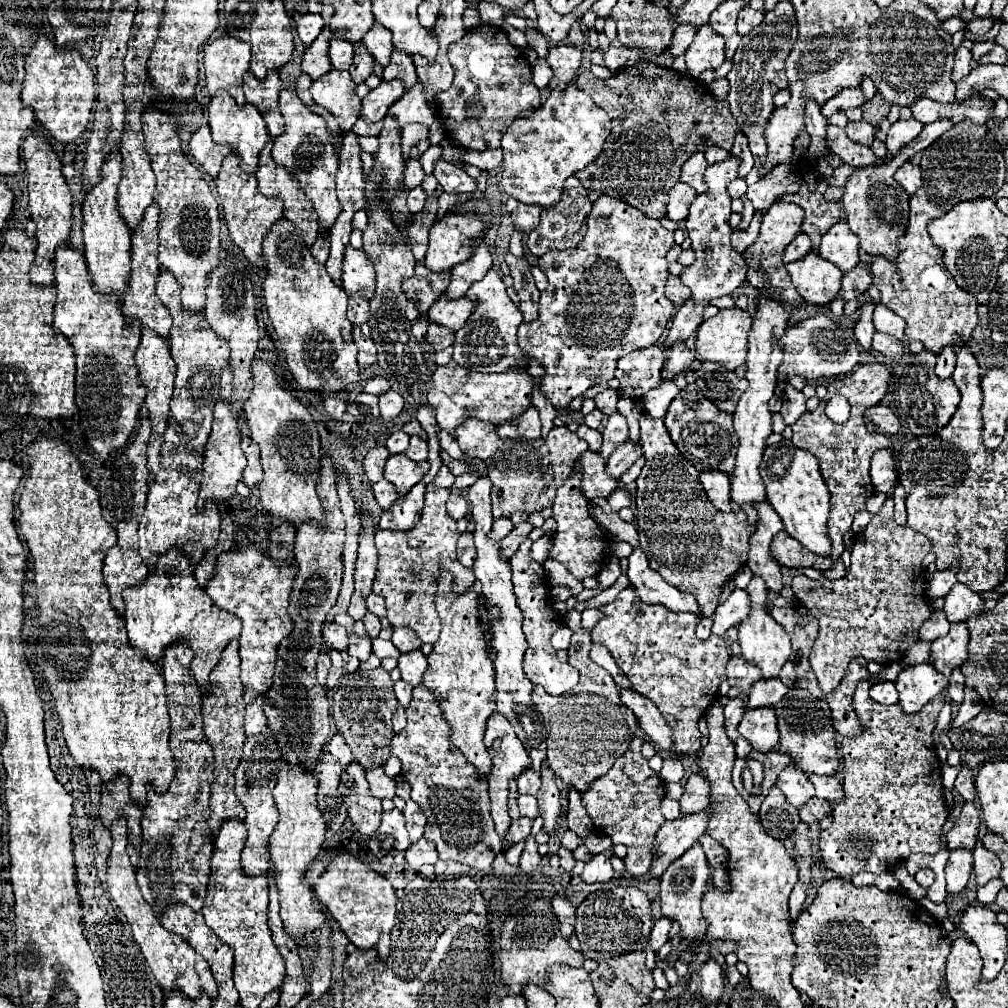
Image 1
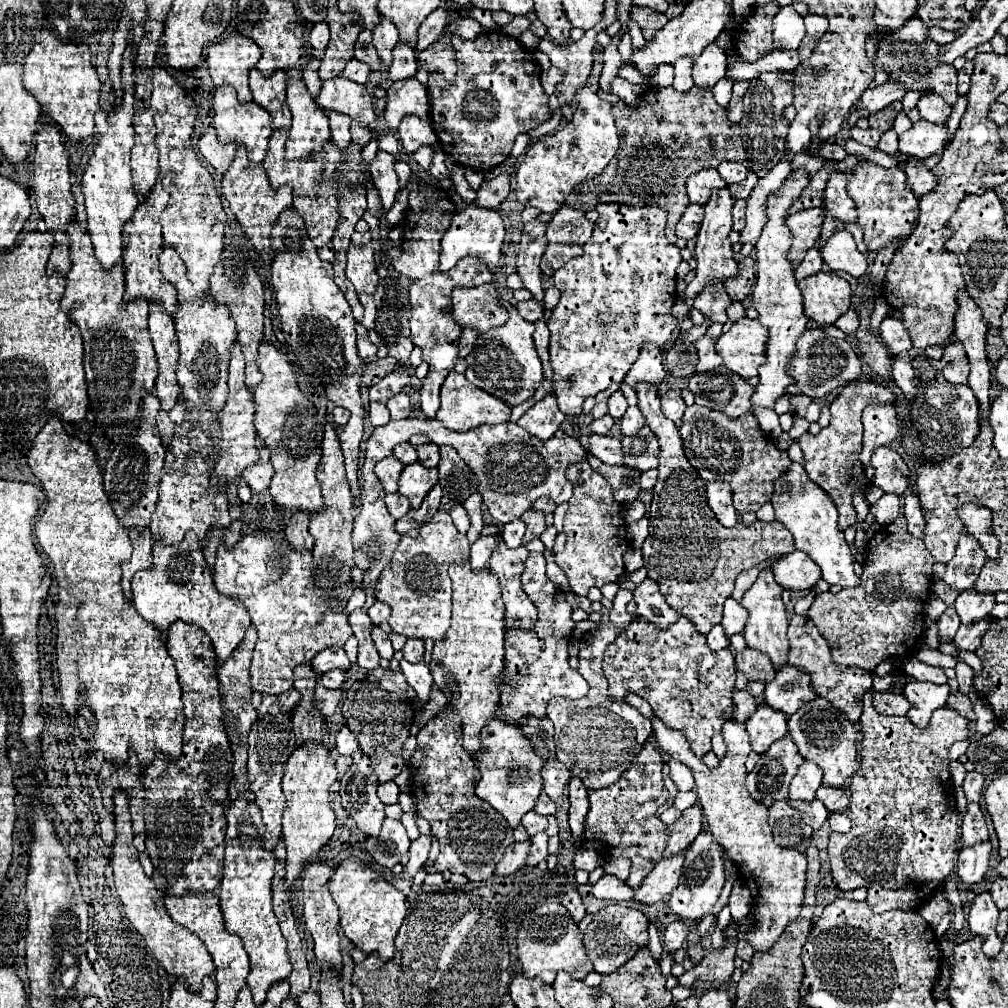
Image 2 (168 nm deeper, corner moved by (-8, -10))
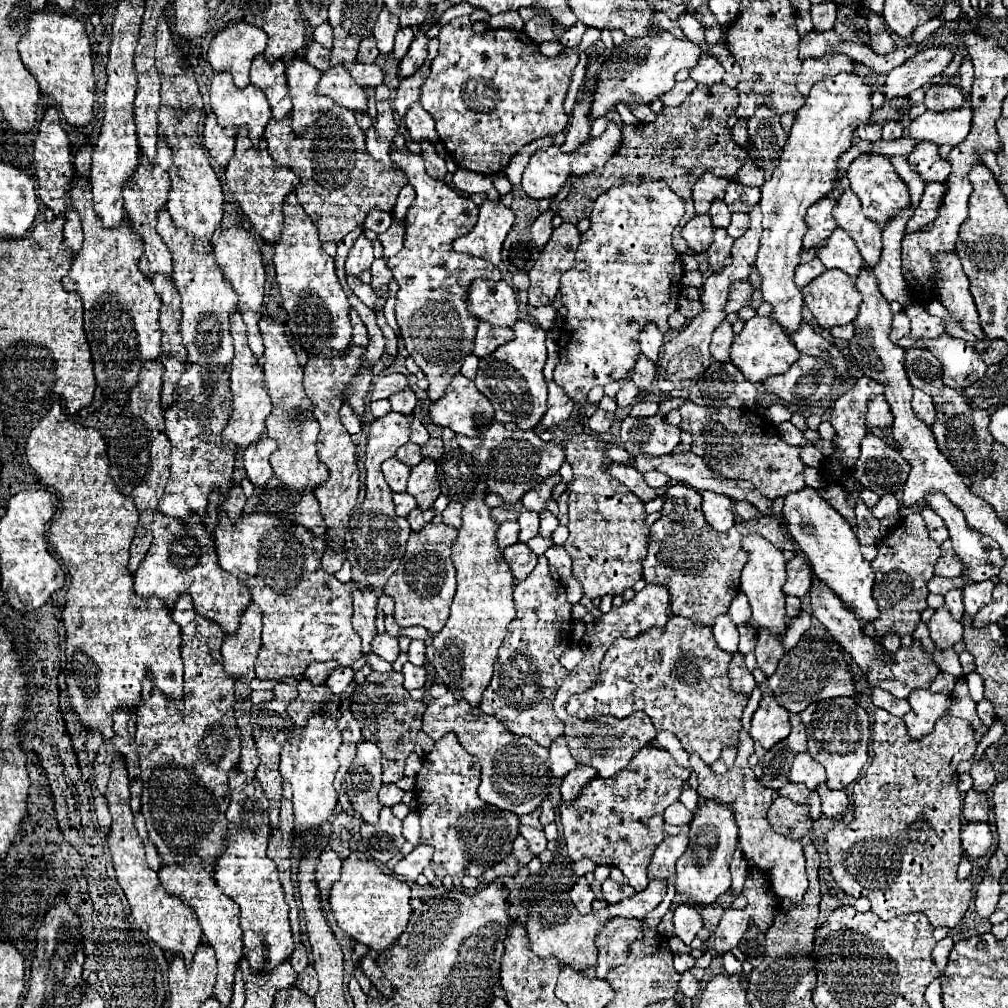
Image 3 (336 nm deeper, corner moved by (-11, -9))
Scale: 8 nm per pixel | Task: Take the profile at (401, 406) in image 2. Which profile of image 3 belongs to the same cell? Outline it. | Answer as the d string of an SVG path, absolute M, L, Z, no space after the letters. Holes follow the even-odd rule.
M405 387L403 391L399 391L399 393L391 395L391 397L389 397L389 401L391 401L393 411L403 413L403 415L411 415L411 413L413 413L413 409L415 409L415 403L417 403L415 393L413 393L413 389L411 389L411 387Z

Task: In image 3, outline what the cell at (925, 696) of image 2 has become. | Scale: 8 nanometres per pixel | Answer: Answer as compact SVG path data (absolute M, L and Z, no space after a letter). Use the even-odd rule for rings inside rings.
M917 689L907 697L911 711L903 717L911 739L929 735L941 715L947 713L951 699L943 693L931 693L929 689Z

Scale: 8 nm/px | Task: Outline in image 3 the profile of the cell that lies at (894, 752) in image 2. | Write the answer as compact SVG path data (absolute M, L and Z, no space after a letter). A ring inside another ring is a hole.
M877 709L873 715L873 759L865 775L853 788L855 819L847 825L835 823L827 833L829 871L837 885L851 897L867 897L871 911L883 921L901 913L923 911L933 927L955 927L967 913L973 883L957 879L957 865L963 857L959 833L962 829L962 800L957 789L957 765L975 755L975 739L969 721L943 715L931 735L913 741L901 717Z

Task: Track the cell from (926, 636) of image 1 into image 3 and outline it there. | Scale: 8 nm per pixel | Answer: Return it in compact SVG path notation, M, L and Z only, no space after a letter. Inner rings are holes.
M951 589L951 591L947 591L945 593L945 603L949 605L949 611L951 611L951 615L957 619L957 621L961 621L961 617L963 617L963 595L961 595L961 589Z

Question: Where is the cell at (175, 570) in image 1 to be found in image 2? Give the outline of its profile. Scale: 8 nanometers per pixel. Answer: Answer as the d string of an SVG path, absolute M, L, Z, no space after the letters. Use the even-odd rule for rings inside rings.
M186 534L182 544L162 546L156 542L152 552L154 566L150 570L140 570L132 578L132 602L136 612L144 616L148 624L154 624L160 632L168 630L176 620L200 626L212 640L216 664L226 662L250 626L250 616L244 604L218 594L212 582L212 574L204 562L202 546L194 534Z

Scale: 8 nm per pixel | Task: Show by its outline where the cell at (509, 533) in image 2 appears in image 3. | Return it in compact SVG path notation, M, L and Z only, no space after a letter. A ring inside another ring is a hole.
M523 511L517 519L517 523L521 525L521 533L519 533L519 541L527 543L531 537L535 537L539 533L539 515L531 513L531 511Z

